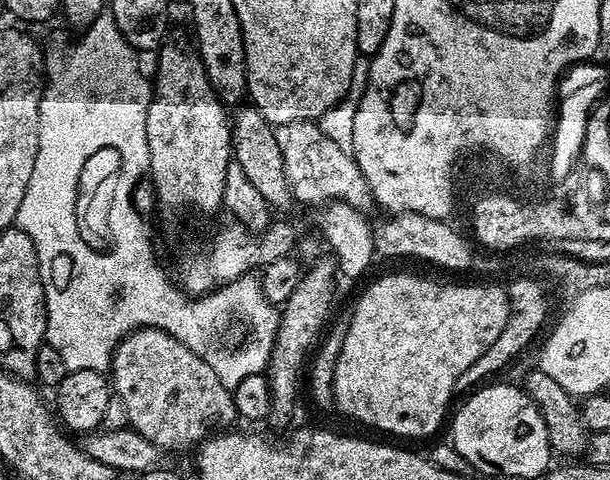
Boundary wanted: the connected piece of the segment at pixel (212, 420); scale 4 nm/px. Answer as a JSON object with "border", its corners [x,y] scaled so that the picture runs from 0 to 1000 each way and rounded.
{"border":[[[223,685],[213,698],[207,698],[184,735],[180,802],[189,825],[197,827],[207,846],[211,888],[228,898],[262,940],[326,929],[356,892],[352,885],[366,869],[387,869],[380,813],[364,802],[364,794],[343,756],[334,754],[310,723],[300,721],[292,706],[275,698],[270,688]]]}

